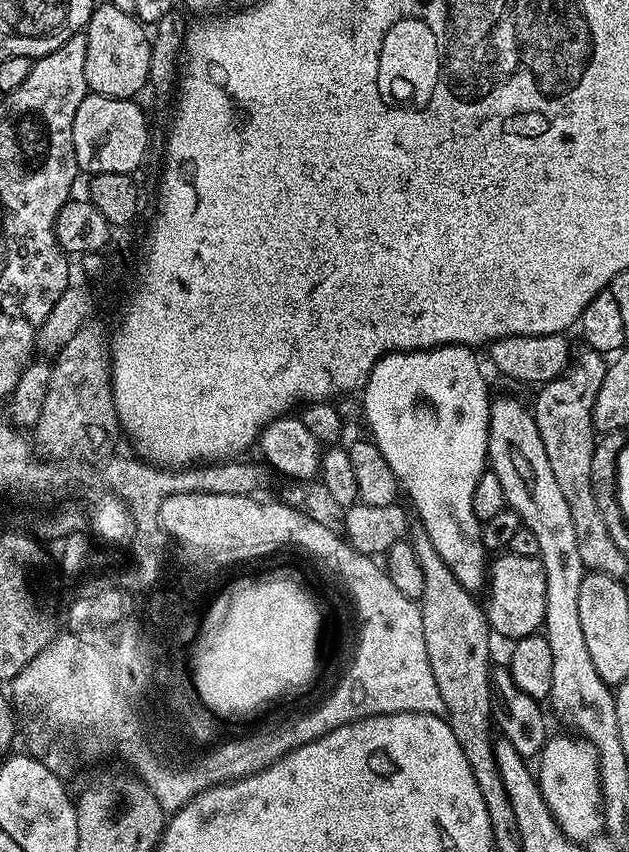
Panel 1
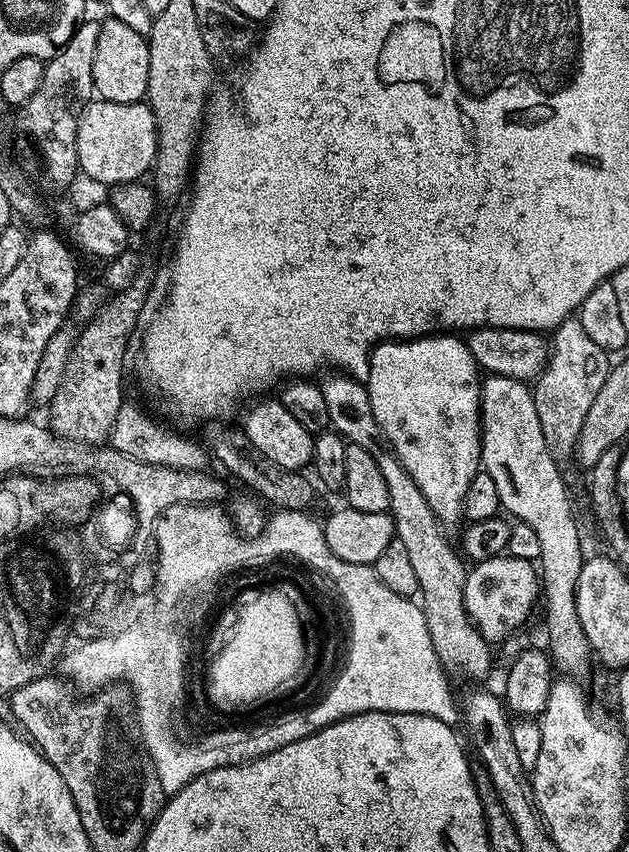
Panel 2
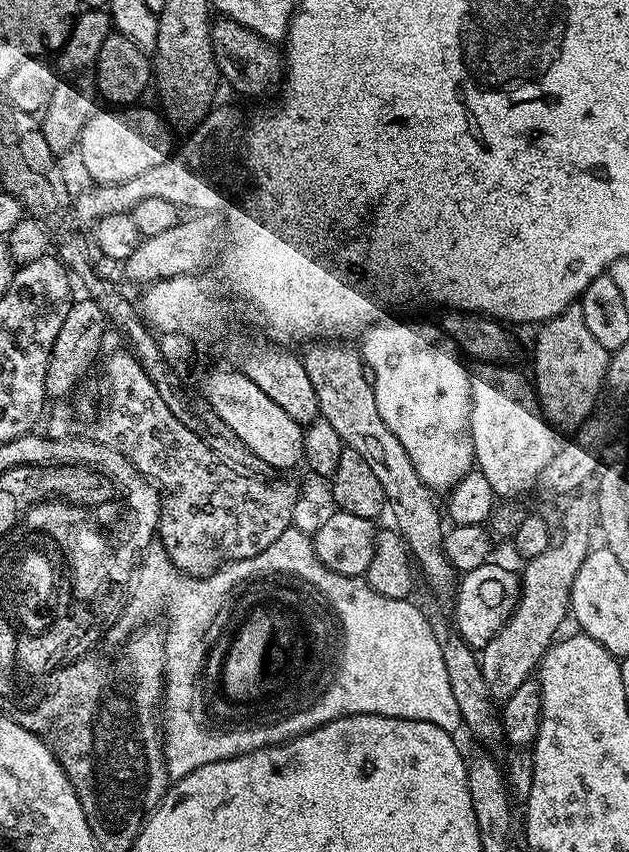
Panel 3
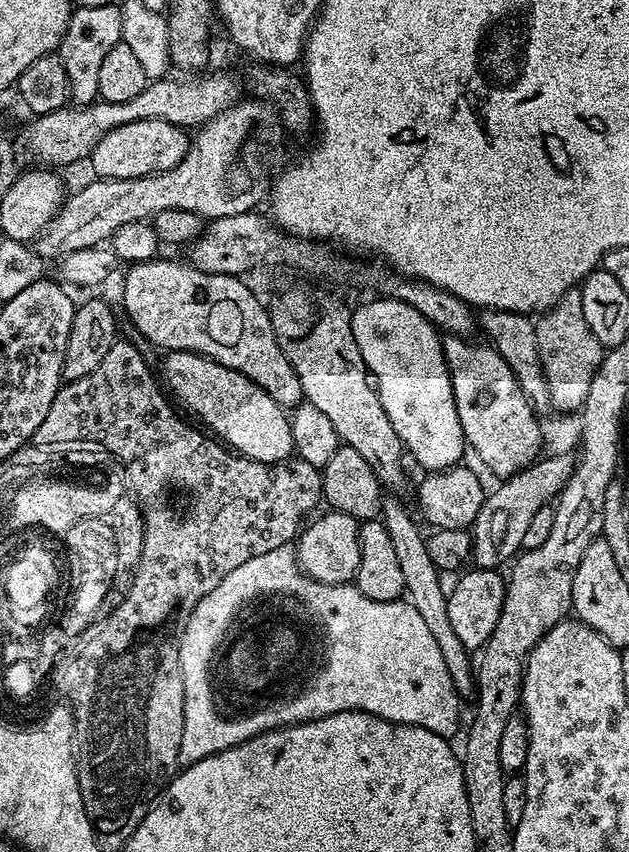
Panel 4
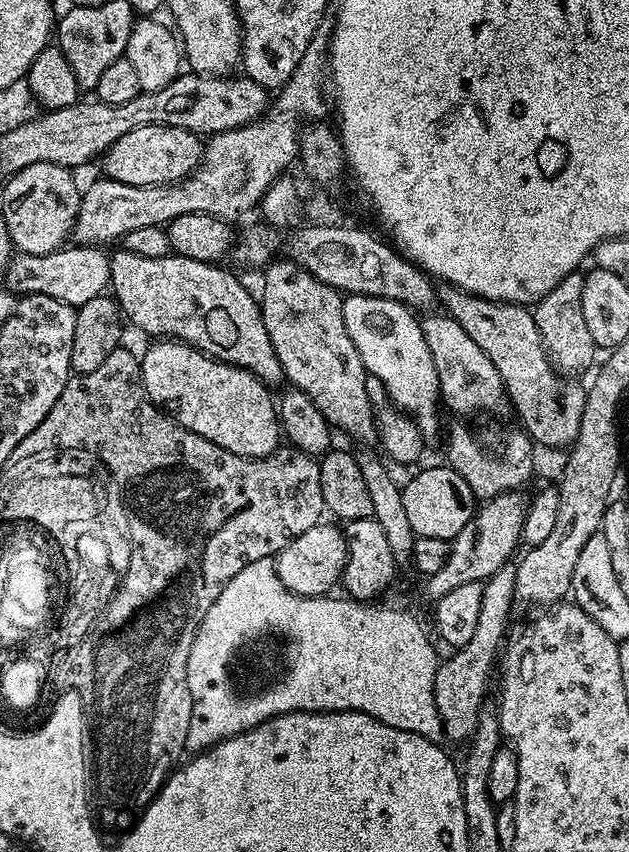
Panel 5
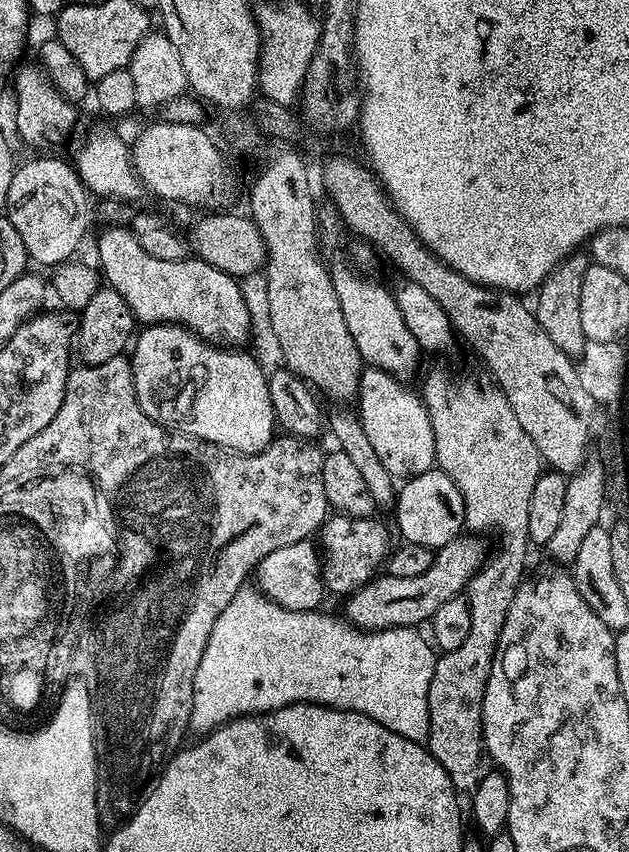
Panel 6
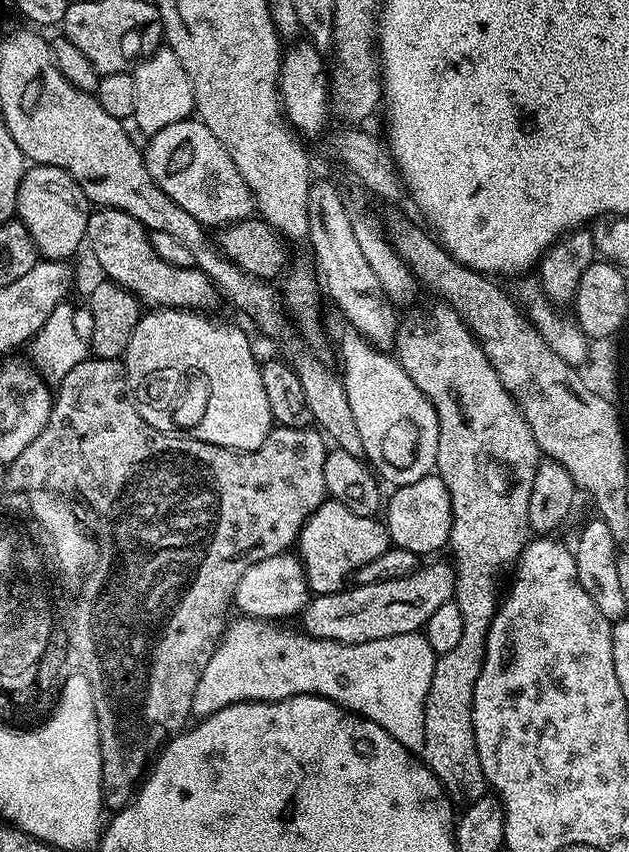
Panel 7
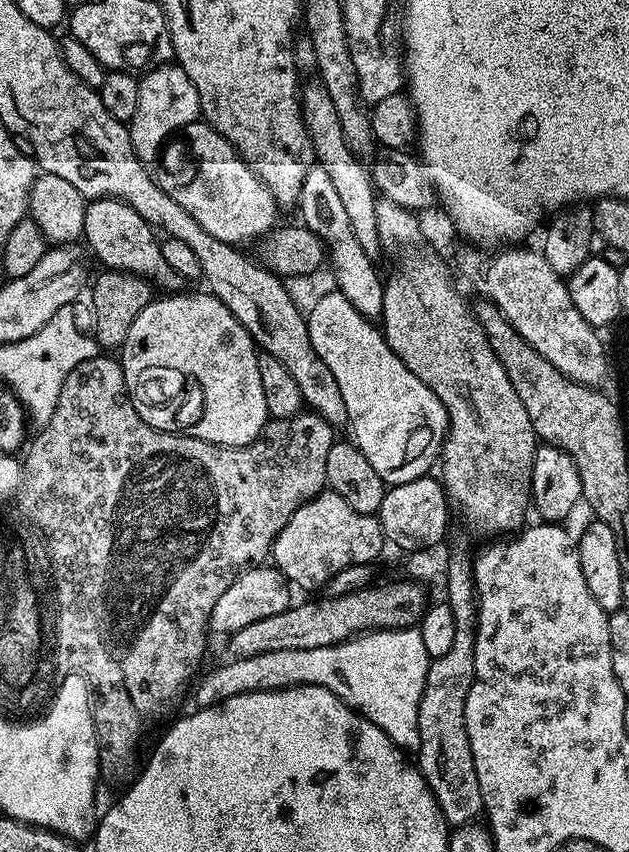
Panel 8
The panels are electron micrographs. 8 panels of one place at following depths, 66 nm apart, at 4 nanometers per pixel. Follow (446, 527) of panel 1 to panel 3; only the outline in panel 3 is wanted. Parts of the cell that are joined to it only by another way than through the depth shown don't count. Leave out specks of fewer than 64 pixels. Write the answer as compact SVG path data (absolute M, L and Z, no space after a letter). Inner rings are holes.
M381 318L359 337L358 351L372 375L374 402L378 402L382 422L386 422L390 434L402 442L402 450L410 454L410 462L414 462L414 470L418 470L418 478L422 478L425 486L436 494L447 493L467 472L473 471L476 459L470 434L470 368L463 364L465 361L456 343L448 339L439 323Z

